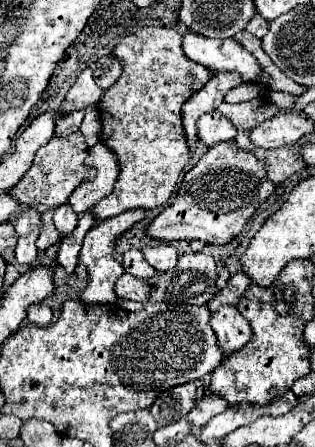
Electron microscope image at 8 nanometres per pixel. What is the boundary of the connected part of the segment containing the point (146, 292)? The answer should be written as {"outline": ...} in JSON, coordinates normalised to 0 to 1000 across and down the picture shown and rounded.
{"outline":[[[387,613],[387,622],[368,631],[368,662],[432,676],[463,676],[476,667],[476,635],[419,613]]]}

